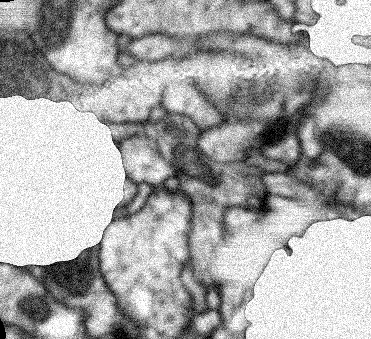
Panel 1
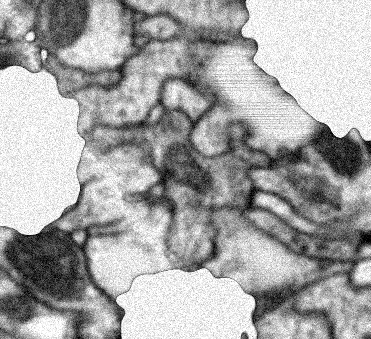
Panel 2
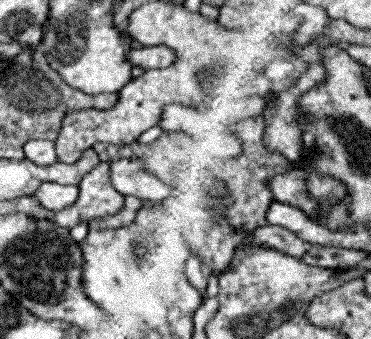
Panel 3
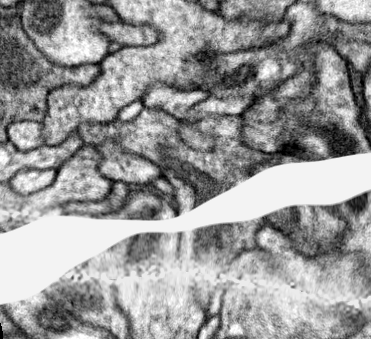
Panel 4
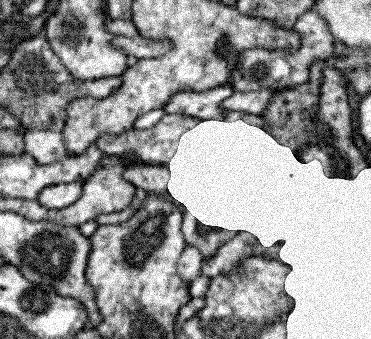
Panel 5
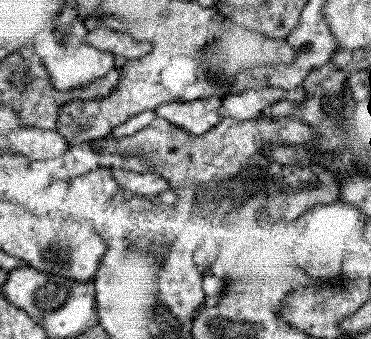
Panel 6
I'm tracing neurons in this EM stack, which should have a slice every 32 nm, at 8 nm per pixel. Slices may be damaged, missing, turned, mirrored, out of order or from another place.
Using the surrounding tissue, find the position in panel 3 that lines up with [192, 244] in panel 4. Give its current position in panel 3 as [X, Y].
[199, 223]

